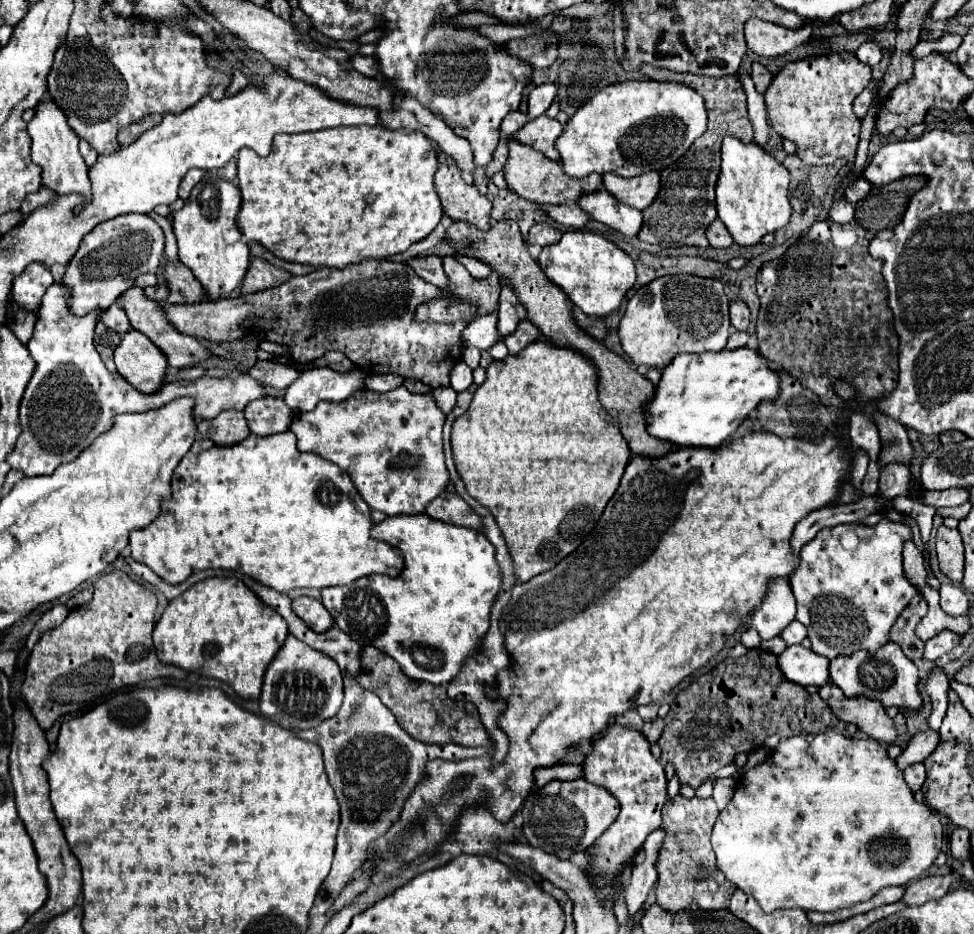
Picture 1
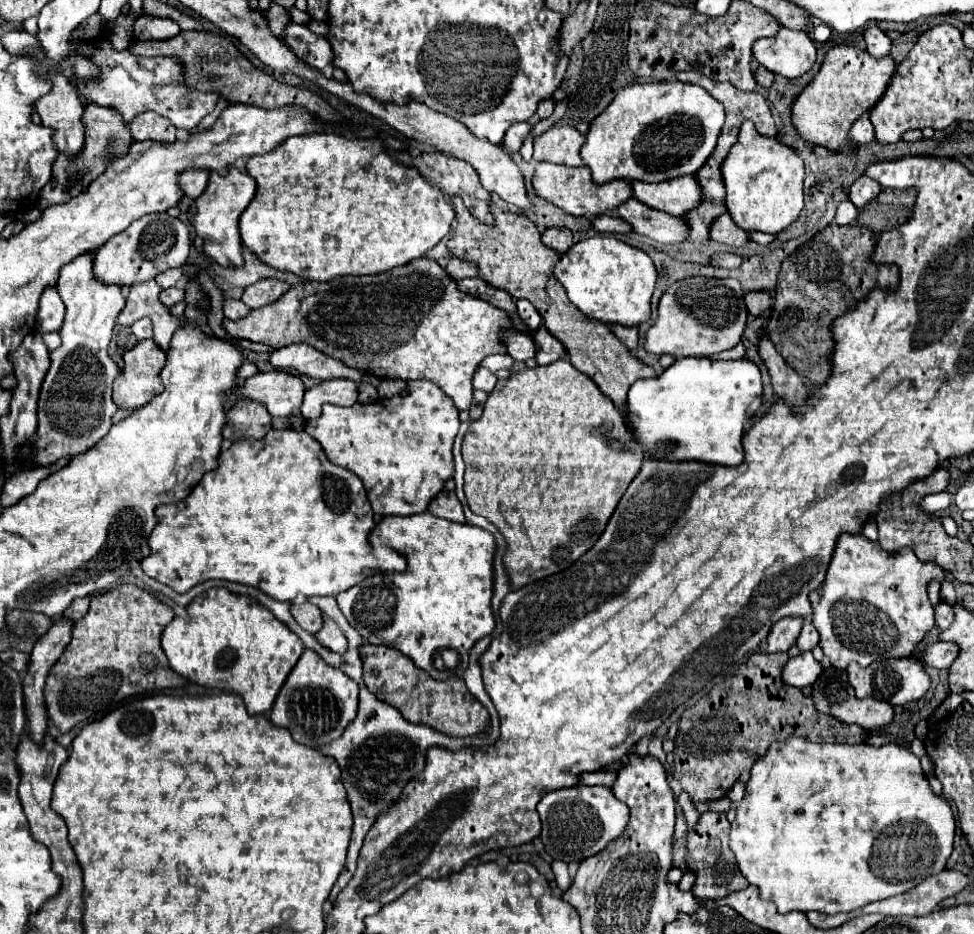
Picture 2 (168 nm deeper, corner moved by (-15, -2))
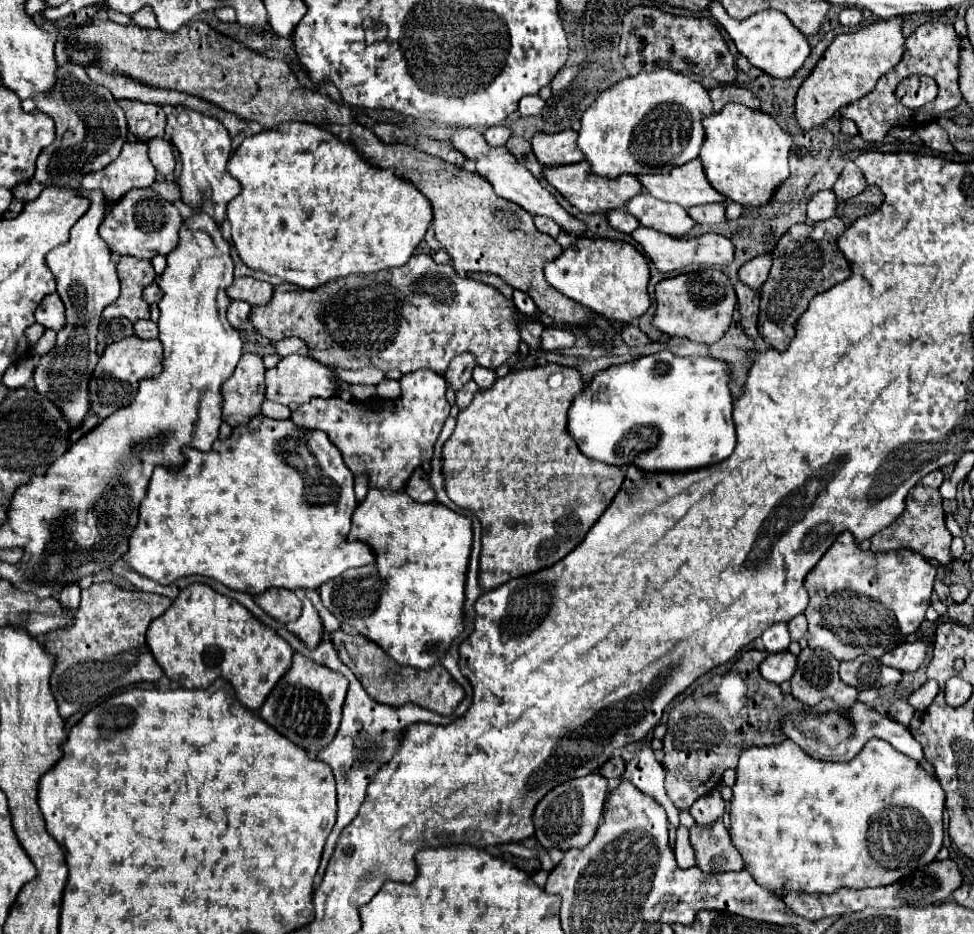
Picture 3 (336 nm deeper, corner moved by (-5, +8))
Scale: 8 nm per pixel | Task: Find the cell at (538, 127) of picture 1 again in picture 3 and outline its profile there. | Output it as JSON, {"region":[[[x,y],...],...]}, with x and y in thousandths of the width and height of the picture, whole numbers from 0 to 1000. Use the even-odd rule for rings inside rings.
{"region":[[[588,137],[570,141],[570,143],[549,141],[545,156],[547,156],[547,165],[553,171],[553,176],[576,178],[576,176],[588,176],[588,173],[601,171],[590,150],[592,150],[592,141]]]}

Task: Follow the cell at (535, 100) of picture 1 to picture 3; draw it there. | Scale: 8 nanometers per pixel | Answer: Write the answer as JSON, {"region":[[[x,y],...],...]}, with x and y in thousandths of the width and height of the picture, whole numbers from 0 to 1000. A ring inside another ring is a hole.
{"region":[[[551,101],[537,103],[533,109],[533,120],[535,120],[535,124],[547,124],[547,122],[553,122],[557,118],[557,113],[560,113],[560,107],[555,103],[551,103]]]}

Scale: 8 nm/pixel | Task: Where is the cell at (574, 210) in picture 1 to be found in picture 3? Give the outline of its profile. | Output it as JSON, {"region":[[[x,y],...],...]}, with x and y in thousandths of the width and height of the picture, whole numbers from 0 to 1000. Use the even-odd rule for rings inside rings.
{"region":[[[640,223],[623,227],[621,233],[623,233],[623,238],[625,238],[627,244],[631,244],[636,248],[642,248],[642,251],[648,251],[656,242],[656,238],[644,225],[640,225]]]}

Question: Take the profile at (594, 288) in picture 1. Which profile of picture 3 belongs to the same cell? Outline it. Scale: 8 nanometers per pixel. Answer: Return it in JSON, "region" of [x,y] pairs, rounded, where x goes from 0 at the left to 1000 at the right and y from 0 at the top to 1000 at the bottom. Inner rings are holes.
{"region":[[[592,255],[586,263],[582,263],[574,276],[566,278],[560,283],[560,298],[562,302],[574,310],[576,315],[580,315],[582,319],[586,319],[588,323],[605,330],[607,334],[623,340],[623,343],[631,343],[631,345],[642,345],[648,347],[650,343],[654,343],[658,336],[664,334],[664,330],[668,328],[666,315],[664,315],[664,304],[666,304],[666,285],[662,274],[648,263],[646,259],[640,257],[627,257],[627,255]]]}

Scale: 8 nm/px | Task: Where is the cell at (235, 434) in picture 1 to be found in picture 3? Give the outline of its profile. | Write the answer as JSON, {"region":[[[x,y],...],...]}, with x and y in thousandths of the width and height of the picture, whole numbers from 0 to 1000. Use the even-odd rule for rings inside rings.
{"region":[[[249,379],[239,403],[229,411],[229,452],[237,458],[256,454],[268,443],[272,426],[272,392],[262,379]]]}

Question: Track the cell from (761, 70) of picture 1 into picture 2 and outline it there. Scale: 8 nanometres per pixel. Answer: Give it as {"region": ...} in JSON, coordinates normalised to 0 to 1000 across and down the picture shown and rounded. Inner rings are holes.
{"region":[[[779,71],[779,73],[773,77],[773,81],[775,81],[775,88],[777,88],[779,92],[783,92],[783,94],[790,94],[790,92],[794,90],[794,77],[790,77],[790,75],[783,73],[783,71]]]}

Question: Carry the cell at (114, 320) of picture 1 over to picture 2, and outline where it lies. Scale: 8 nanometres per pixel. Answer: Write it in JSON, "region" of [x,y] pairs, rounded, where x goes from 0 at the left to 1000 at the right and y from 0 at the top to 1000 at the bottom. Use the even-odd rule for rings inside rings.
{"region":[[[147,340],[147,343],[141,343],[137,349],[137,358],[141,360],[141,364],[149,364],[149,362],[157,362],[157,353],[155,353],[155,343]]]}

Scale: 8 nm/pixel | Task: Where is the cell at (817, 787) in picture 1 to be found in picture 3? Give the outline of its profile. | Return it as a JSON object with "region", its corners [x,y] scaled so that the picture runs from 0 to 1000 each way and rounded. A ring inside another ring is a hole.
{"region":[[[894,790],[872,816],[839,814],[814,792],[796,799],[771,799],[757,818],[748,895],[775,944],[798,957],[855,957],[863,951],[913,949],[933,934],[960,921],[968,904],[970,848],[944,816],[919,803],[913,794]]]}

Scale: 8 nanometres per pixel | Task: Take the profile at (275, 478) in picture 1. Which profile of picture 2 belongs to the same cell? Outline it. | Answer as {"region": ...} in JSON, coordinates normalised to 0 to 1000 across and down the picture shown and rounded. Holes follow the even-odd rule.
{"region":[[[276,460],[274,467],[270,471],[247,471],[241,473],[235,482],[231,482],[229,486],[225,486],[225,501],[210,507],[206,512],[206,516],[198,522],[198,527],[188,535],[188,537],[180,537],[180,540],[167,540],[161,542],[159,546],[161,552],[161,561],[153,574],[153,587],[155,587],[155,595],[145,600],[145,608],[151,617],[159,619],[161,623],[178,630],[180,634],[188,636],[192,632],[196,632],[200,625],[210,623],[210,621],[235,621],[235,623],[243,623],[243,625],[252,625],[252,627],[260,627],[266,630],[268,634],[272,634],[274,638],[289,642],[289,645],[299,645],[307,638],[346,638],[348,634],[373,623],[377,617],[383,617],[387,612],[414,612],[416,610],[416,597],[397,587],[383,587],[377,576],[379,576],[379,567],[385,563],[383,559],[383,546],[381,540],[377,537],[377,529],[373,525],[373,518],[369,514],[369,510],[360,507],[360,503],[344,499],[342,495],[338,495],[338,490],[332,486],[332,480],[328,478],[328,473],[323,473],[323,469],[319,469],[315,463],[303,463],[303,460]]]}

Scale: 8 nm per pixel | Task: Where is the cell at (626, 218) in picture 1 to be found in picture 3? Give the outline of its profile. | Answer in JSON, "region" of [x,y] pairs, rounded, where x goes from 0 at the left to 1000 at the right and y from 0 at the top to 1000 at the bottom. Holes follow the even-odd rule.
{"region":[[[664,206],[648,212],[644,218],[644,227],[654,231],[658,242],[672,244],[675,248],[687,253],[701,253],[714,242],[711,233],[703,229],[703,223],[689,216],[679,216]]]}

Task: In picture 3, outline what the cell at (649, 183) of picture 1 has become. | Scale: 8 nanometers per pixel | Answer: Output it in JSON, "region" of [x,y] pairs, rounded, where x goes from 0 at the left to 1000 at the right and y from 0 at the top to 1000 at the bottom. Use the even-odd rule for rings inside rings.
{"region":[[[709,171],[699,180],[691,180],[687,186],[654,188],[660,203],[681,216],[693,216],[701,223],[716,218],[742,216],[744,212],[728,197],[720,171]]]}

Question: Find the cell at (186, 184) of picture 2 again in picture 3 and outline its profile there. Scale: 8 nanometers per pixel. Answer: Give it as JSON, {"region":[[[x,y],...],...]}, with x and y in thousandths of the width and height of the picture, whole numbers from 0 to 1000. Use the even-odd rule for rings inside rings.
{"region":[[[169,148],[165,150],[153,150],[153,169],[157,171],[157,178],[165,188],[174,188],[180,182],[180,167],[176,163],[176,156]]]}

